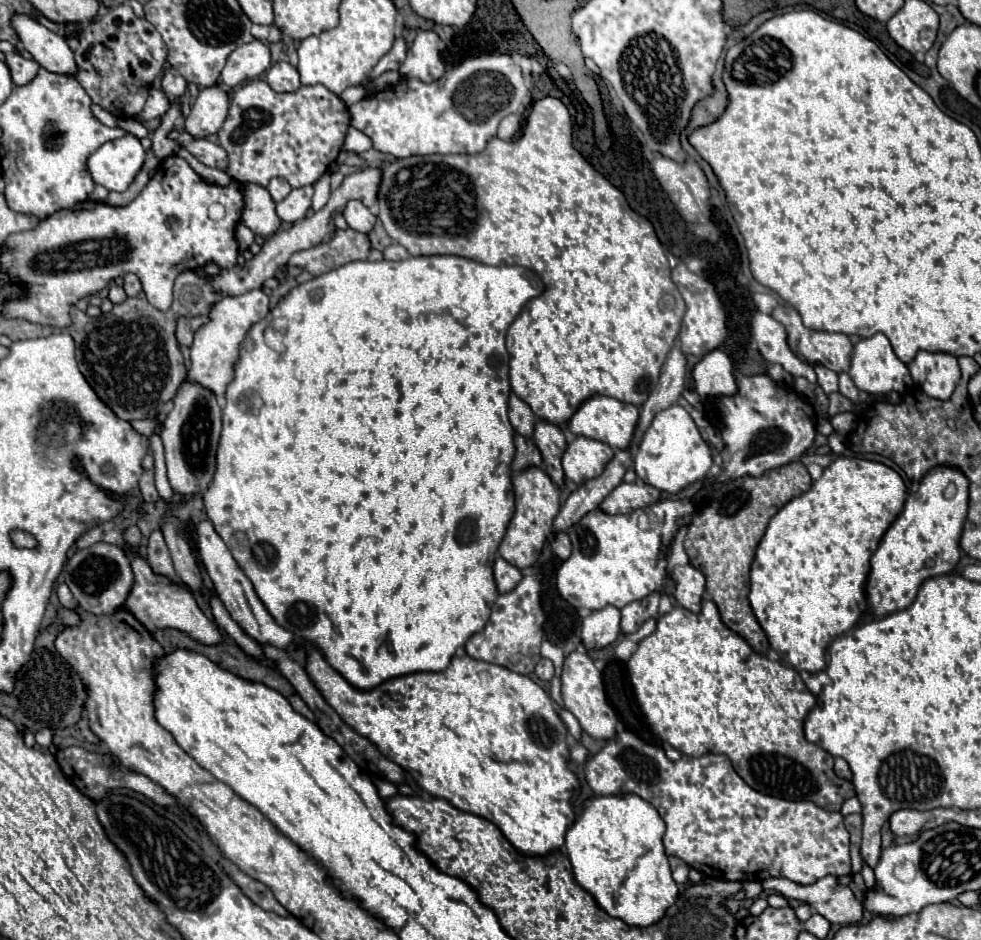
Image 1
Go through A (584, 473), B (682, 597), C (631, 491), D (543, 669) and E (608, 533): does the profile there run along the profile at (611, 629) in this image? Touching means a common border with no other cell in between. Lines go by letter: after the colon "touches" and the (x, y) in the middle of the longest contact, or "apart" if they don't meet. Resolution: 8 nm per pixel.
A: apart
B: apart
C: apart
D: apart
E: touches (607, 605)

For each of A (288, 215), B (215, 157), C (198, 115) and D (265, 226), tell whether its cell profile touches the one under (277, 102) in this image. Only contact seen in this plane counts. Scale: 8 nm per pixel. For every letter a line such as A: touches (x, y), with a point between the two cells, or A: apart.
A: touches (303, 186)
B: touches (227, 155)
C: touches (226, 115)
D: touches (255, 183)

